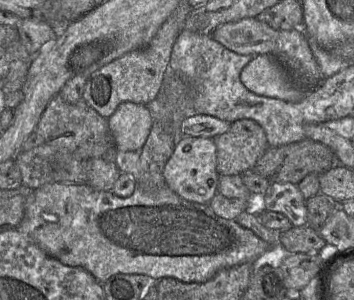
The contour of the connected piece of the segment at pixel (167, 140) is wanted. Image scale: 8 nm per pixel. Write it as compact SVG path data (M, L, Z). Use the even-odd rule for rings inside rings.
M153 119L150 133L140 150L140 161L155 182L155 189L143 191L137 187L131 196L122 198L112 191L97 190L88 184L44 184L29 195L24 217L17 228L47 255L65 265L87 270L100 283L117 274L143 274L155 280L172 277L185 283L201 283L223 268L259 259L271 247L267 242L235 219L216 215L209 204L187 201L167 186L163 169L174 146L174 136Z

